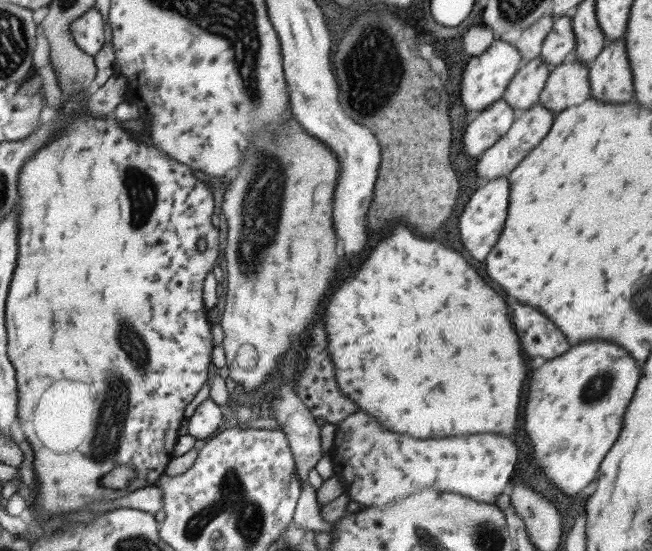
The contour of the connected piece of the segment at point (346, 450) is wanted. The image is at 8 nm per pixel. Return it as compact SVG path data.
M359 410L358 412L355 412L355 414L351 414L351 416L343 418L343 420L336 425L336 429L334 430L334 440L330 448L329 457L332 462L334 474L340 479L344 493L351 501L359 503L359 505L365 507L383 507L384 505L391 505L401 498L415 495L417 492L432 487L436 487L438 492L459 494L460 496L465 496L467 499L475 500L479 503L495 505L497 496L503 493L503 490L505 490L507 483L510 481L510 478L515 472L514 466L515 462L517 462L517 450L515 446L513 446L513 442L511 442L511 440L501 438L501 436L497 436L497 434L471 434L471 436L455 435L443 438L436 437L435 439L415 439L405 433L401 434L393 430L388 430L383 427L383 425L381 425L375 417Z

